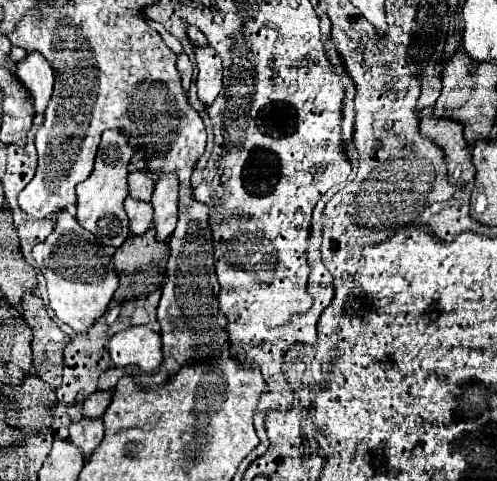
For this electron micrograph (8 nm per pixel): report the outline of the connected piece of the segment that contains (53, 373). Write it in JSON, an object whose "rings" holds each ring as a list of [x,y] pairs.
{"rings":[[[26,293],[20,305],[20,313],[34,333],[32,353],[36,375],[48,385],[60,387],[64,369],[64,345],[70,341],[70,337],[50,319],[42,299],[36,295]]]}

